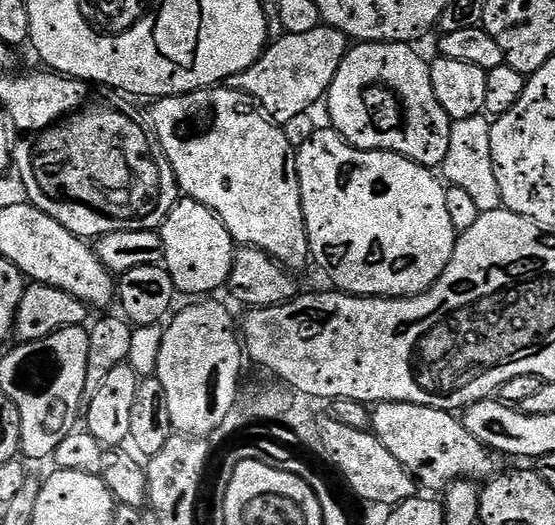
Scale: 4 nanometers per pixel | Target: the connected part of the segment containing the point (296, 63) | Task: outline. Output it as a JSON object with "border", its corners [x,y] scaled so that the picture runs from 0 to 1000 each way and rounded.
{"border":[[[580,46],[568,59],[551,59],[546,67],[512,65],[479,91],[468,112],[431,149],[434,175],[447,177],[458,194],[474,210],[479,223],[501,238],[519,240],[519,230],[542,223],[571,190],[584,187],[604,150],[604,135],[611,135],[611,120],[618,120],[622,103],[629,99],[632,80],[604,51]]]}

